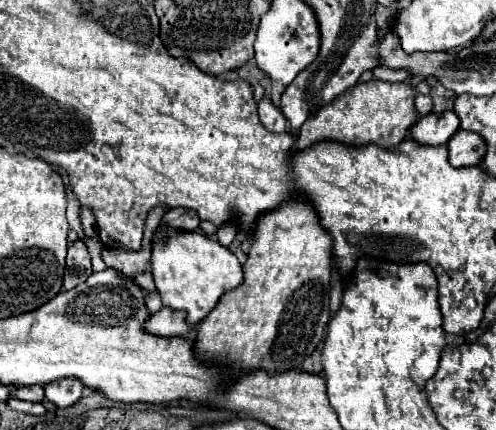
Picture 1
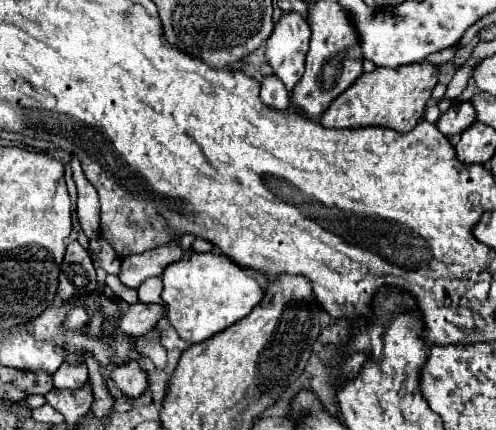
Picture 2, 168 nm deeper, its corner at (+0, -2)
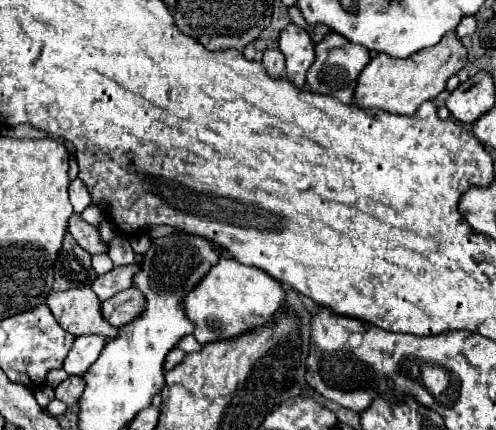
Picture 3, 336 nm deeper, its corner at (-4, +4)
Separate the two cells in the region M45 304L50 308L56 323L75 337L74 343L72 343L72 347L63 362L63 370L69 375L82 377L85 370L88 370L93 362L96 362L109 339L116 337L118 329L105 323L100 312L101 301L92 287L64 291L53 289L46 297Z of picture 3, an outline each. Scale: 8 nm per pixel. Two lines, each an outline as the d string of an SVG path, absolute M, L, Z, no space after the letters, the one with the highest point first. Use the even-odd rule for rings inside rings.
M92 287L64 291L53 289L45 304L56 323L74 337L96 334L112 339L117 335L118 329L105 323L100 312L101 301Z
M86 334L75 337L74 343L63 362L63 370L69 375L82 377L96 362L109 339L106 336Z

